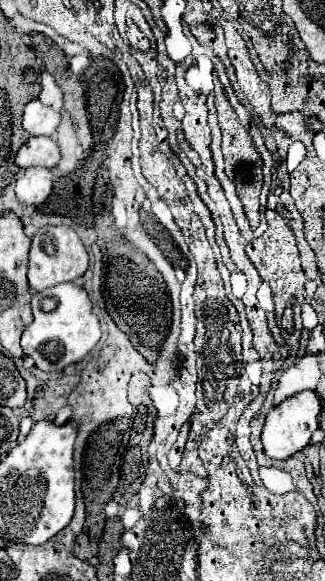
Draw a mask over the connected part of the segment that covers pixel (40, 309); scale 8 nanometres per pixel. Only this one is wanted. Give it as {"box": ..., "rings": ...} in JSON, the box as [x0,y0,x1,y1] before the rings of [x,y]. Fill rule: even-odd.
{"box":[22,283,100,371],"rings":[[[74,283],[54,285],[32,297],[34,321],[22,335],[22,349],[42,371],[62,371],[66,365],[80,363],[100,339],[100,321],[92,311],[92,301],[84,287]]]}

